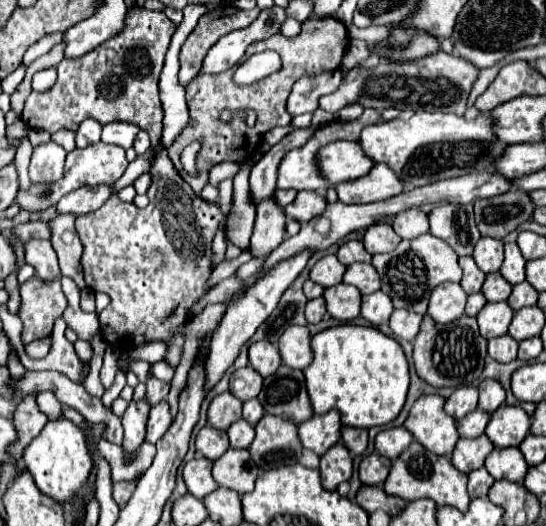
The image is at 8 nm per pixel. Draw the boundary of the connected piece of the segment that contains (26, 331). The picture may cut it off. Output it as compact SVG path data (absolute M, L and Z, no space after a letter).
M31 276L21 286L21 298L21 342L29 344L33 340L47 338L53 330L53 322L67 306L67 298L61 290L61 276L57 276L57 280Z

